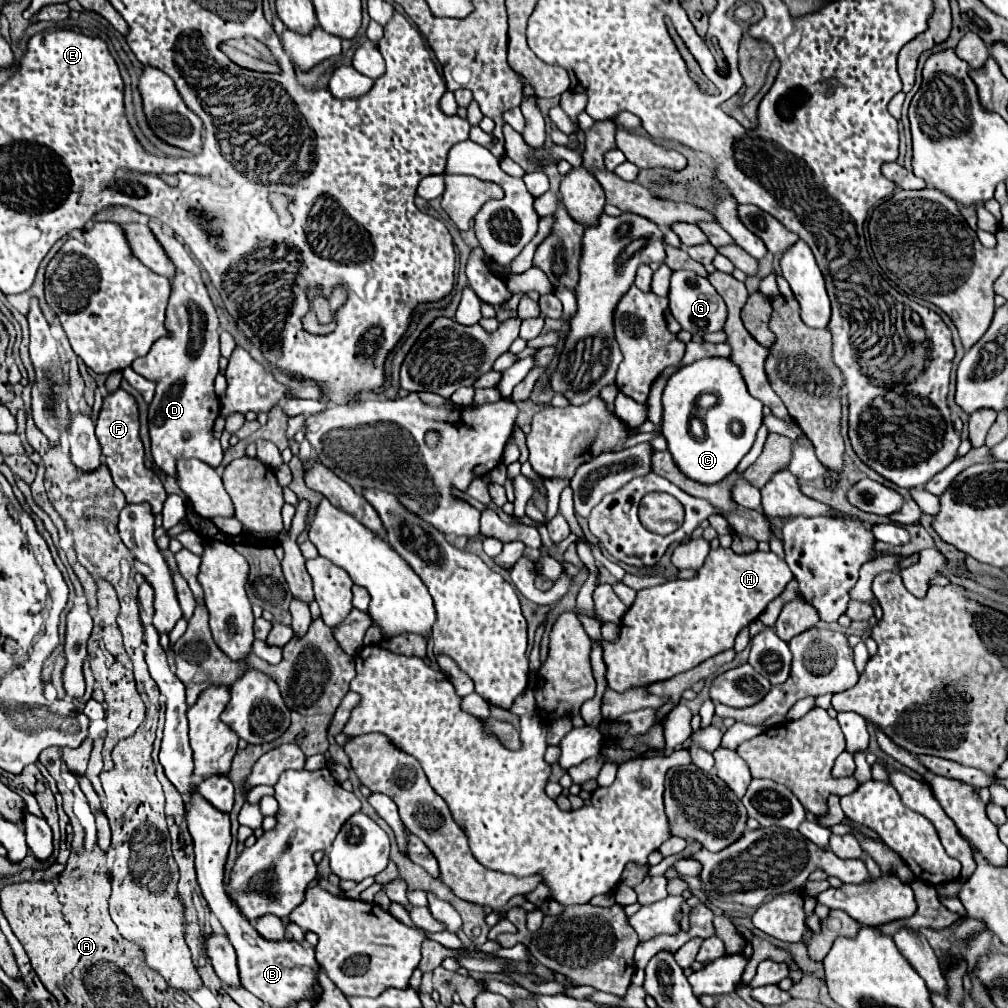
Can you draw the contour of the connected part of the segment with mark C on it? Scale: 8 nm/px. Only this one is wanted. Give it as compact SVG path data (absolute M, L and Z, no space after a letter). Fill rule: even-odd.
M701 358L693 364L681 366L665 384L663 390L663 426L661 432L669 444L669 452L675 464L687 478L693 478L701 484L713 484L725 478L731 470L737 468L741 458L749 452L755 442L755 434L763 420L763 404L755 400L749 392L745 382L741 380L739 366L729 358ZM703 392L715 394L719 400L709 410L697 410L695 402L697 396ZM691 418L701 418L705 424L705 438L699 440L689 430ZM731 422L739 422L743 426L741 436L731 432Z

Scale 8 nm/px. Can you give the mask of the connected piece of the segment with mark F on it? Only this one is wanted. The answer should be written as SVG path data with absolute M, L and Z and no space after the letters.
M123 388L109 392L103 398L103 406L101 406L101 412L97 418L95 432L97 432L97 440L101 444L103 462L111 470L113 482L125 494L127 502L149 502L153 508L153 514L159 514L163 510L167 492L165 492L161 480L155 476L155 472L145 468L145 450L143 450L143 442L139 438L137 400Z

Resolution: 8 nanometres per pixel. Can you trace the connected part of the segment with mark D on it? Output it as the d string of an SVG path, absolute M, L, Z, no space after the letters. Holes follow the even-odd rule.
M151 220L149 228L177 266L177 276L171 282L171 298L165 320L169 336L155 340L149 354L131 364L137 374L157 384L155 398L149 404L151 454L155 464L169 476L175 476L175 464L183 458L197 458L217 468L223 460L223 450L221 446L211 444L213 422L219 416L219 396L213 388L213 380L220 372L217 364L221 357L219 318L201 280L201 270L185 246L161 222ZM185 434L191 438L183 438Z

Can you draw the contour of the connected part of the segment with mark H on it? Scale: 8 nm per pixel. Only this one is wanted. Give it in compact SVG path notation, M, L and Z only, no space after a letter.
M731 548L711 550L697 576L691 580L667 580L665 584L637 592L633 606L625 612L619 640L609 644L601 638L599 622L579 614L591 640L603 642L607 684L623 692L631 686L647 686L687 672L703 660L733 646L739 630L767 608L793 578L787 562L773 552L735 554Z

